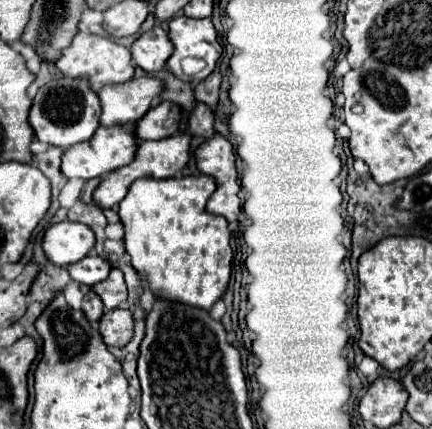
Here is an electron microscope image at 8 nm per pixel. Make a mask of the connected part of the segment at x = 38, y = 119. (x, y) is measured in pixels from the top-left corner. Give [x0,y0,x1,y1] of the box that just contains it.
[28,77,102,151]

